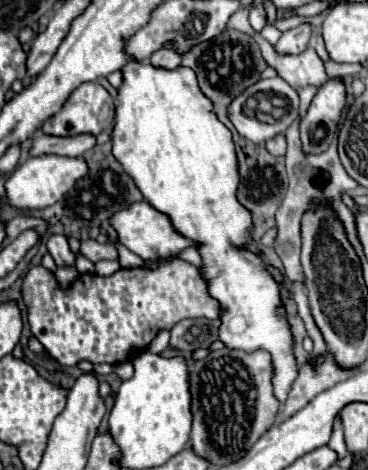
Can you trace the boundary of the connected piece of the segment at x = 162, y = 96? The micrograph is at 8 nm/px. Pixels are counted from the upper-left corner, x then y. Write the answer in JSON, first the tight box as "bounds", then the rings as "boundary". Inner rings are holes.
{"bounds":[111,60,299,402],"boundary":[[[129,60],[121,70],[123,84],[117,88],[117,108],[115,108],[115,126],[111,130],[111,152],[115,160],[123,166],[127,176],[135,180],[135,186],[143,198],[159,212],[169,216],[175,232],[187,236],[195,242],[195,248],[201,256],[199,272],[207,284],[207,294],[215,298],[221,306],[221,326],[219,340],[225,348],[257,352],[265,350],[271,354],[273,364],[273,392],[279,402],[287,400],[287,392],[299,372],[295,354],[293,354],[293,334],[287,322],[287,314],[281,302],[279,284],[267,272],[267,262],[261,254],[249,250],[253,216],[239,204],[239,170],[231,130],[217,118],[213,112],[211,100],[203,96],[197,76],[191,68],[177,66],[175,70],[159,68],[149,62]]]}

